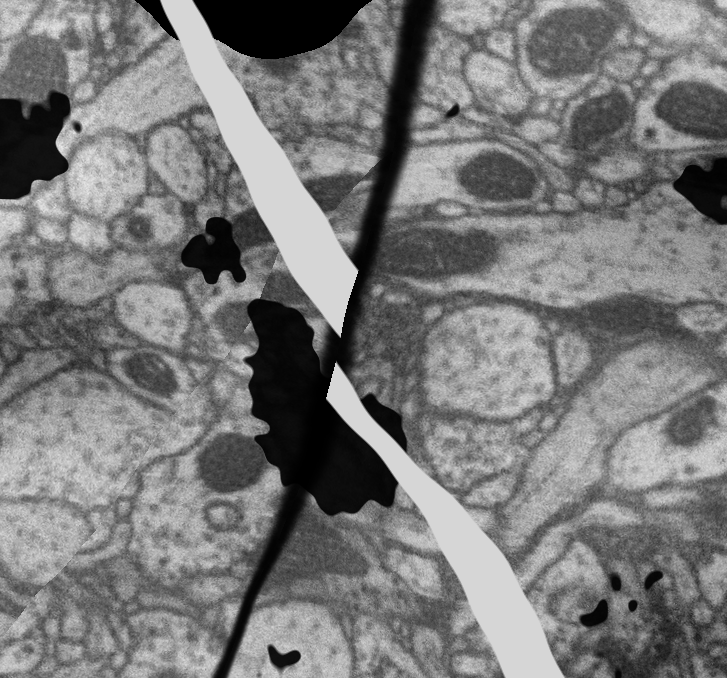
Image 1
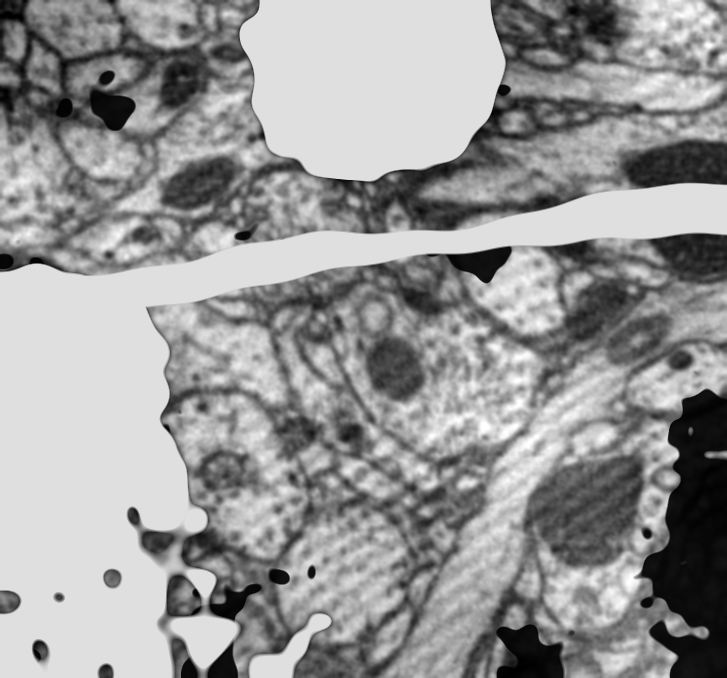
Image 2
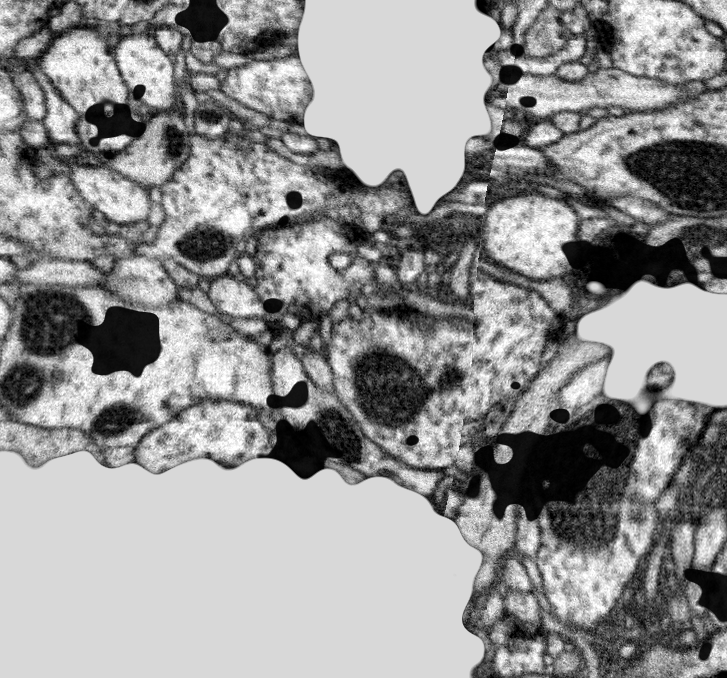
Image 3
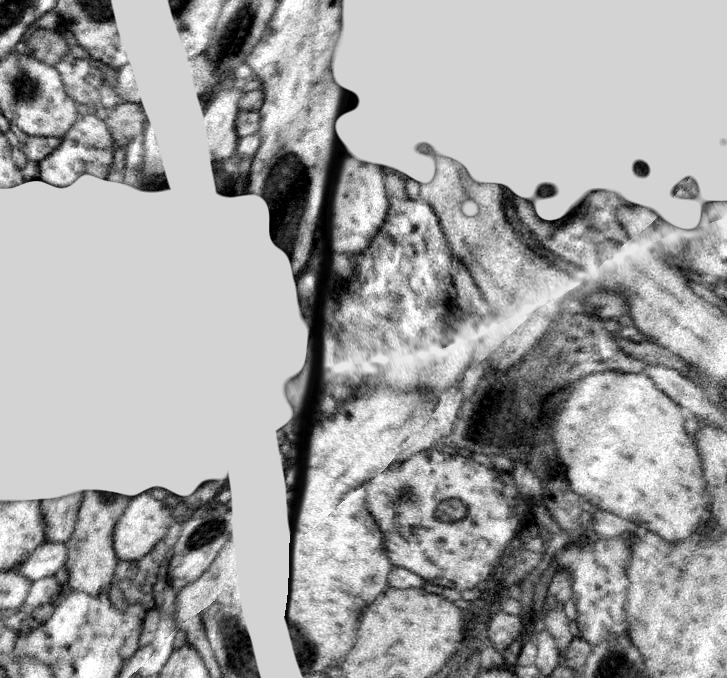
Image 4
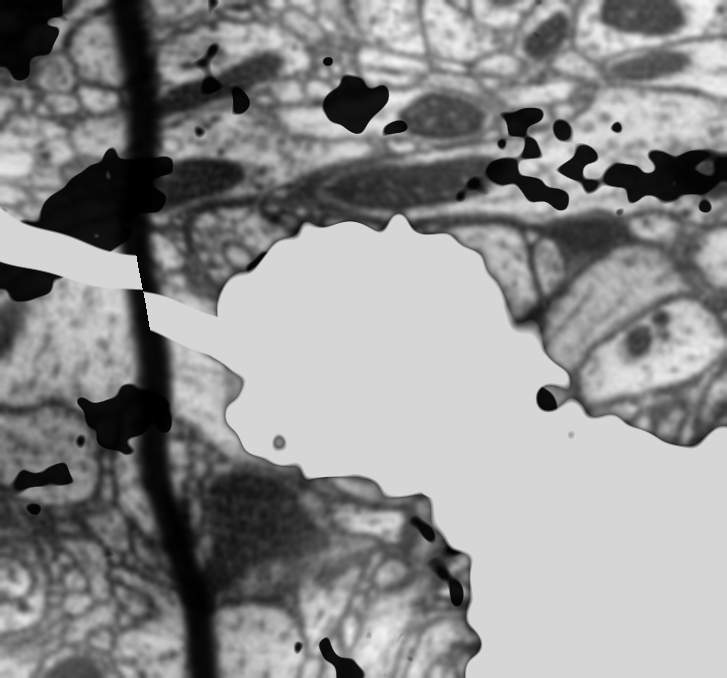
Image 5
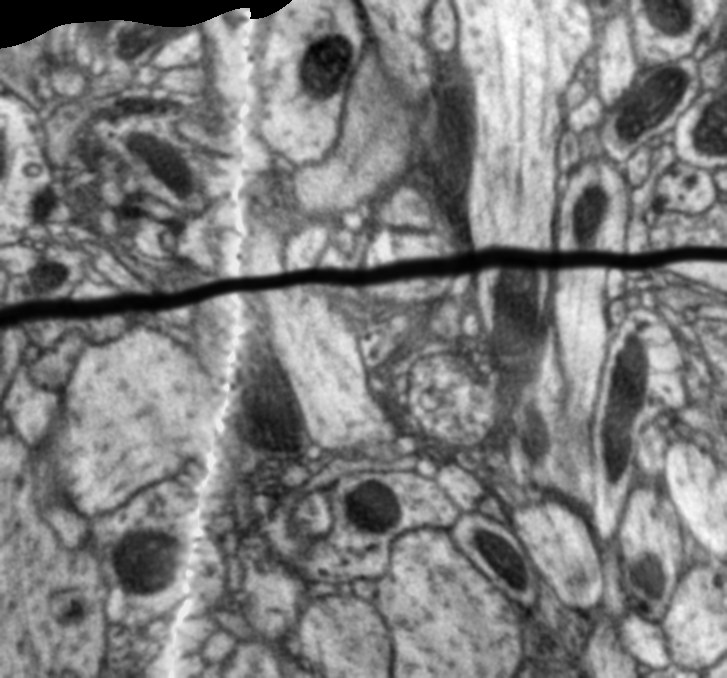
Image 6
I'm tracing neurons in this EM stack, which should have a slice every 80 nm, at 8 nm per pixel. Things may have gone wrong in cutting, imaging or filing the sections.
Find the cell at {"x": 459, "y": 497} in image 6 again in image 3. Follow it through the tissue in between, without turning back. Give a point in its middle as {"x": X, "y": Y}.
{"x": 233, "y": 297}

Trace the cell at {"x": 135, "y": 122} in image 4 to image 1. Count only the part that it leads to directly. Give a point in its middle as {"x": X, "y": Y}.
{"x": 533, "y": 130}

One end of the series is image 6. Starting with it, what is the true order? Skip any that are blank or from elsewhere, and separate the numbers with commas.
6, 1, 5, 4, 2, 3

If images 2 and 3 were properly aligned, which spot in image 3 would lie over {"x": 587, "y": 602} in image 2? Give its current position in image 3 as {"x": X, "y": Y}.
{"x": 581, "y": 580}

